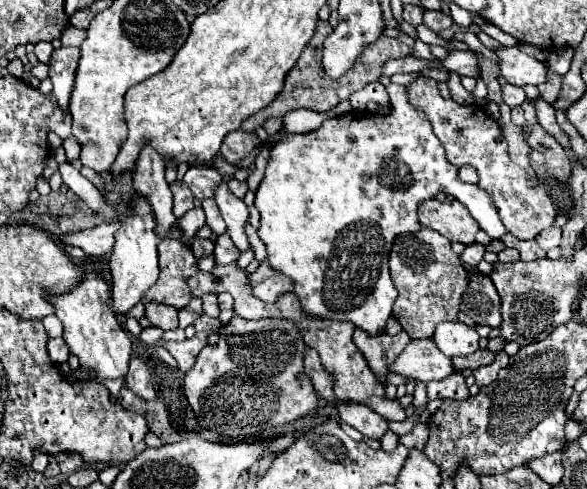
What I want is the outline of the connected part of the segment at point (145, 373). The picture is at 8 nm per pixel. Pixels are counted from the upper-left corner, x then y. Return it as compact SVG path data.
M132 358L130 360L130 370L128 370L124 380L126 380L126 388L132 390L142 400L154 400L156 398L152 376L150 376L150 370L148 370L144 360Z

